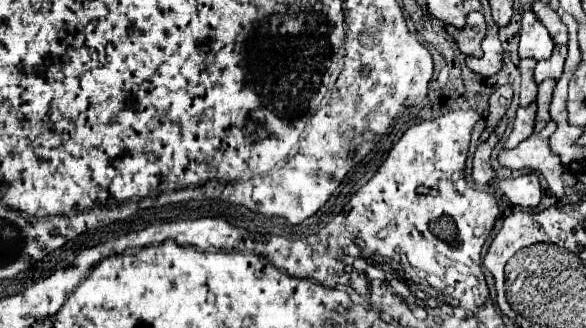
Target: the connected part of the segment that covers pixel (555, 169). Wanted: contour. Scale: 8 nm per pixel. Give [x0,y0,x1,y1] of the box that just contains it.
[498,121,564,199]

